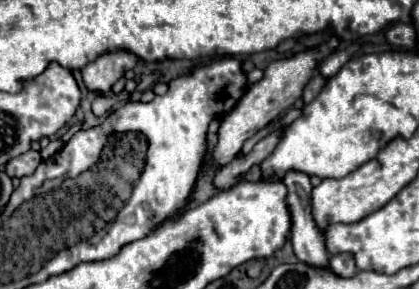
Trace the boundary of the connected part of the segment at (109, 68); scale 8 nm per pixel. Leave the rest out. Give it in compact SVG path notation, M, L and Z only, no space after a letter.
M114 51L110 55L102 55L98 57L94 63L88 63L82 69L82 79L88 91L92 93L108 93L112 89L112 85L124 77L124 73L128 69L132 69L136 65L138 59L134 59L134 55L130 55L128 51Z

